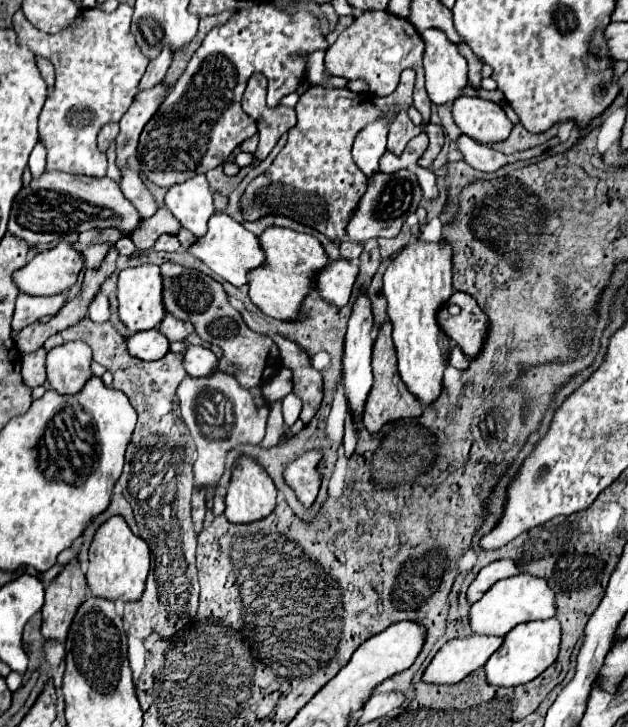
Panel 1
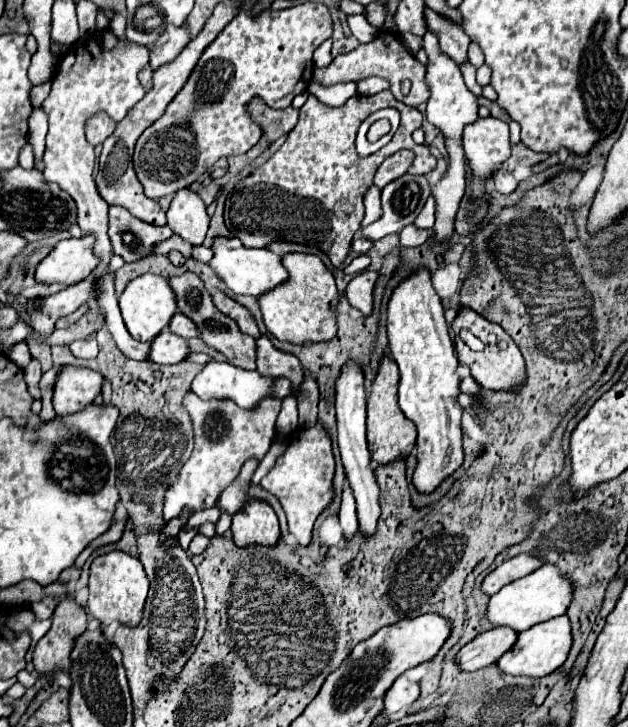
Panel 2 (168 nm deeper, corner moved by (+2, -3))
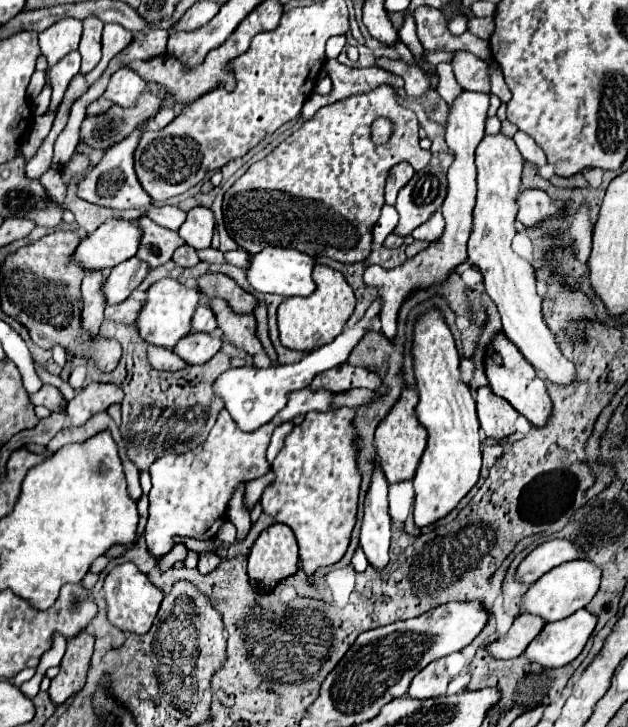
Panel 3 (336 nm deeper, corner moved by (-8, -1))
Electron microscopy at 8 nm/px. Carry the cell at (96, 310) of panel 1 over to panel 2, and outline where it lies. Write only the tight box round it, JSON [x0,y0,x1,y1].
[70,332,98,358]

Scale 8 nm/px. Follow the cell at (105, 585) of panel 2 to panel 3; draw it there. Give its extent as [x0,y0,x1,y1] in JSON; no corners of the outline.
[104,562,164,634]

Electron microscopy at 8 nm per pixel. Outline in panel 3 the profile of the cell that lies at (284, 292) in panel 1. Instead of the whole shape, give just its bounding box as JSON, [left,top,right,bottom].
[278,264,356,352]

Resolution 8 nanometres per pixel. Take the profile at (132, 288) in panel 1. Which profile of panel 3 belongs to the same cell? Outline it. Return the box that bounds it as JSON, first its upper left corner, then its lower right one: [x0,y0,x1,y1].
[138,278,198,348]

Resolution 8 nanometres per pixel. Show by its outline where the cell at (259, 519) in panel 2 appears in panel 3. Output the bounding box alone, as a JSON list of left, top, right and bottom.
[248,524,298,592]

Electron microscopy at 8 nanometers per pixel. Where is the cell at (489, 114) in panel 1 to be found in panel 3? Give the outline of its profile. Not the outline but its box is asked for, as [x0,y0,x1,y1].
[468,134,576,386]

